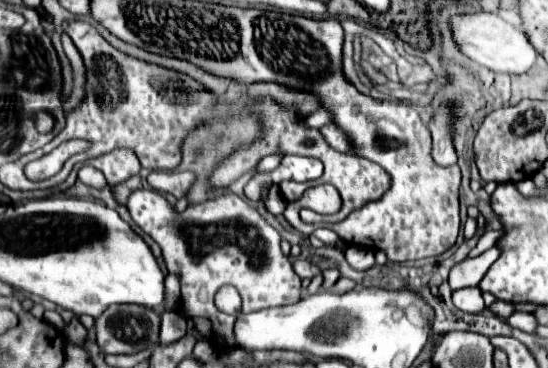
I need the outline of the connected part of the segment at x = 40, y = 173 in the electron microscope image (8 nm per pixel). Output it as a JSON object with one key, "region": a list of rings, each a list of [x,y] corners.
{"region":[[[83,140],[63,142],[51,154],[47,154],[47,156],[43,156],[39,160],[29,162],[25,166],[25,176],[29,180],[45,180],[45,178],[51,178],[51,176],[55,176],[63,168],[63,164],[65,164],[65,160],[69,156],[73,156],[75,152],[81,152],[85,148],[87,148],[87,142],[83,142]]]}

